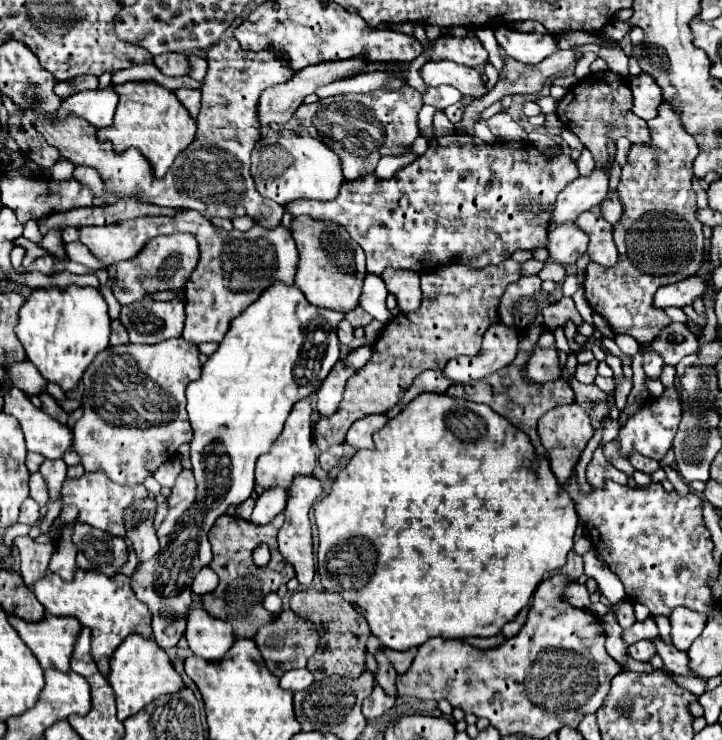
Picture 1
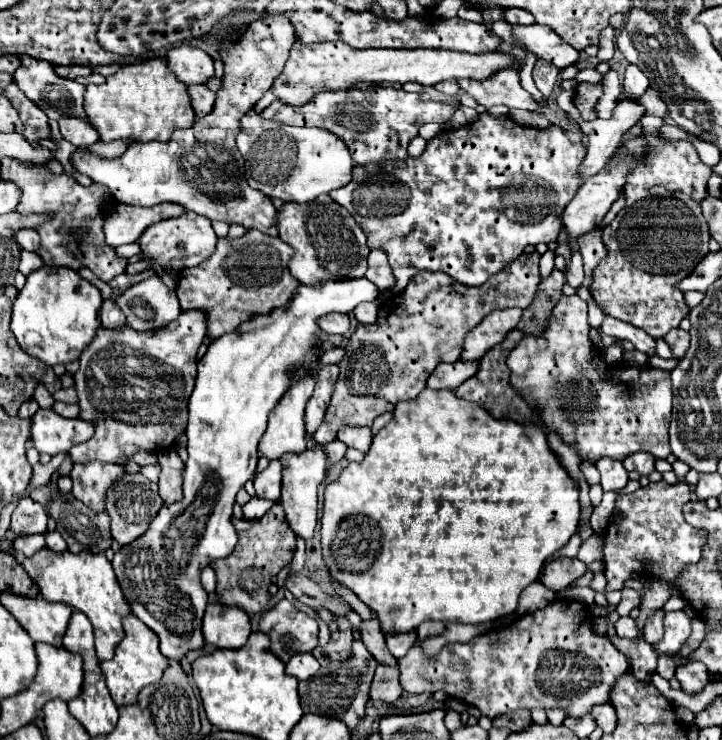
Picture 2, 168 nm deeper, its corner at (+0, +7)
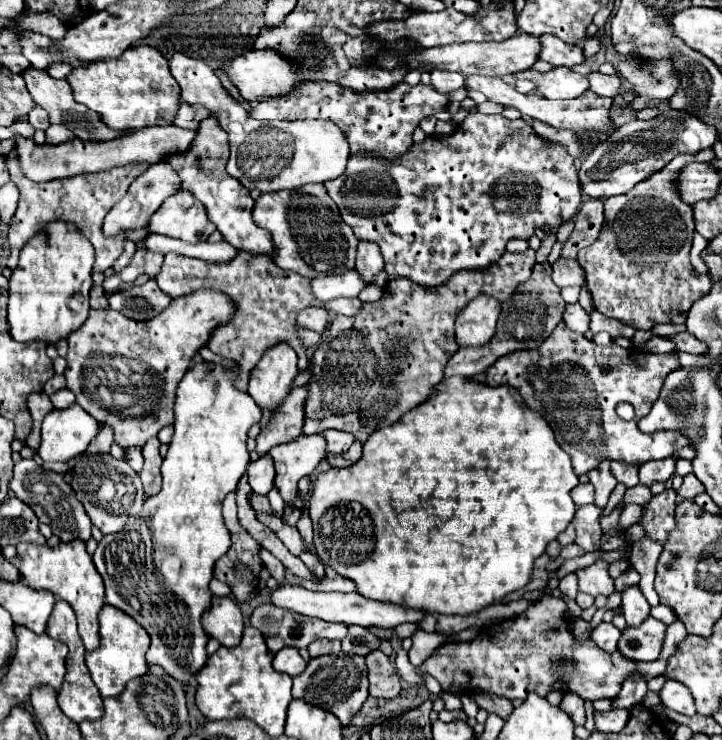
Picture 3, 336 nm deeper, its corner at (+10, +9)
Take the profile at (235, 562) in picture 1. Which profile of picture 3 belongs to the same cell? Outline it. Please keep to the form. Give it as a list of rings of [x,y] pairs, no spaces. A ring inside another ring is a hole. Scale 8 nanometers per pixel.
[[[234,491],[226,495],[222,507],[224,507],[226,527],[228,527],[228,531],[230,531],[230,535],[232,535],[232,547],[230,547],[230,551],[216,563],[214,577],[230,585],[234,599],[246,601],[246,599],[254,593],[254,589],[256,589],[256,585],[258,585],[258,573],[260,573],[260,569],[262,569],[262,561],[260,561],[260,557],[258,557],[260,545],[258,545],[258,543],[248,535],[248,531],[238,523],[238,517],[236,517],[236,493],[234,493]]]

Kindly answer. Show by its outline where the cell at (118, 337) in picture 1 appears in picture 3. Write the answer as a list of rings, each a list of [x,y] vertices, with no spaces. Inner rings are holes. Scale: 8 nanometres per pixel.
[[[94,285],[90,291],[90,307],[92,309],[106,309],[108,307],[108,297],[102,285]]]

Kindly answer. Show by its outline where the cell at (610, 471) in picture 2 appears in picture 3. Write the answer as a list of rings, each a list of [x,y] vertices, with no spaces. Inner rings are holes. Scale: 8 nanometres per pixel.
[[[602,461],[596,471],[592,469],[592,473],[588,473],[588,479],[594,485],[594,505],[606,507],[608,497],[610,497],[612,489],[616,487],[616,479],[610,473],[610,463]]]

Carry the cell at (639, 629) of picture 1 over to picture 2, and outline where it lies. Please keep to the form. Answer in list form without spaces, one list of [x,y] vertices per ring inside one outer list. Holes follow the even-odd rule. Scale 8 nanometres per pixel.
[[[620,617],[618,623],[616,623],[616,633],[618,637],[624,637],[624,639],[634,639],[638,637],[638,627],[636,627],[636,621],[632,617]]]

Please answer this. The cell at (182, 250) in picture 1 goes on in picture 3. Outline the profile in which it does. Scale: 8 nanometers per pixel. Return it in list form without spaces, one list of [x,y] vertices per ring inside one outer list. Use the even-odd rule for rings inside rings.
[[[180,191],[164,201],[160,209],[152,215],[148,231],[182,239],[188,243],[206,241],[210,219],[204,211],[204,205],[190,193]]]

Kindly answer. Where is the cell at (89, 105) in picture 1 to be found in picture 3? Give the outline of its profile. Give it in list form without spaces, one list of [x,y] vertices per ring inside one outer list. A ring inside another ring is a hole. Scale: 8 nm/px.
[[[50,125],[46,129],[46,145],[60,145],[66,141],[72,141],[72,131],[64,125]]]

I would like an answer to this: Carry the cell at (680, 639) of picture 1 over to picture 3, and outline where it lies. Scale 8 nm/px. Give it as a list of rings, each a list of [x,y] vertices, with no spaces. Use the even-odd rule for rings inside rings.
[[[652,617],[644,619],[638,627],[626,627],[618,641],[618,651],[632,661],[654,661],[660,655],[664,641],[666,625],[660,621],[652,621]]]

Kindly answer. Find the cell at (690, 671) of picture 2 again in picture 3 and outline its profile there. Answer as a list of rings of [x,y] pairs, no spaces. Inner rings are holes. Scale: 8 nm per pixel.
[[[666,681],[666,685],[660,689],[660,701],[668,707],[674,709],[682,715],[696,715],[694,709],[694,701],[692,695],[688,693],[688,689],[684,685],[680,685],[678,681]]]

